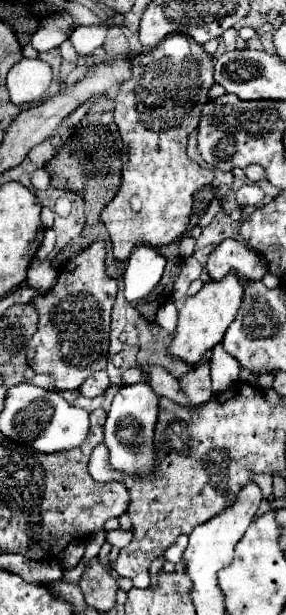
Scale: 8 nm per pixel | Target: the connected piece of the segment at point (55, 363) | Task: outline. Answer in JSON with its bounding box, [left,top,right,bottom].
[26,241,118,391]

